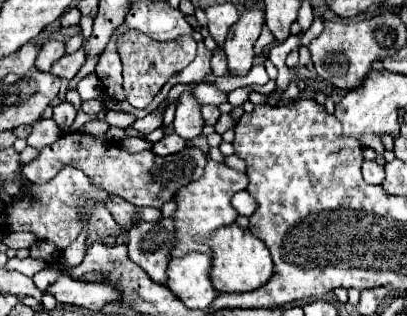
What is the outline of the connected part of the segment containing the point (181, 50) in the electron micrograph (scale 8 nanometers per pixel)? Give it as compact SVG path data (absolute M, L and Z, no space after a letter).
M125 31L117 37L117 53L123 63L123 89L127 101L137 109L145 109L159 93L159 89L165 85L165 81L193 61L195 41L193 37L179 37L169 43L159 43L143 33Z

